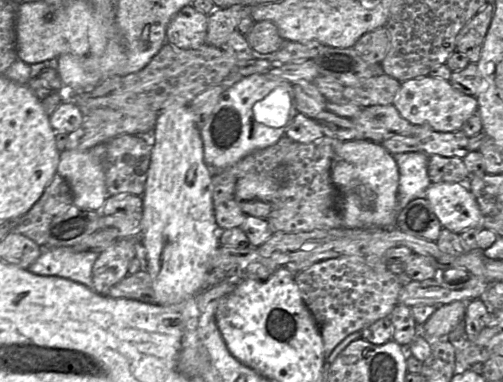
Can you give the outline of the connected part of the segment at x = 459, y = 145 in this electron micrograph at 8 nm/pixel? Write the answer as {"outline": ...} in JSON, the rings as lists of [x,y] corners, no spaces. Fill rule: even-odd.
{"outline":[[[416,126],[416,134],[412,135],[419,141],[421,151],[427,155],[441,155],[444,157],[464,158],[469,152],[469,137],[463,130],[453,132],[438,132],[428,127]]]}

